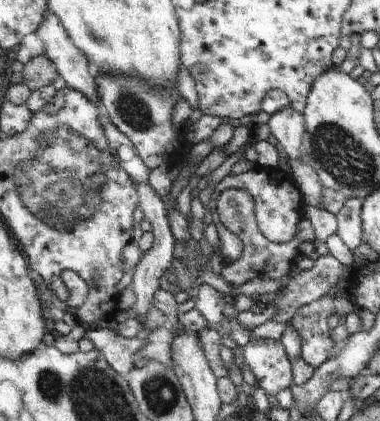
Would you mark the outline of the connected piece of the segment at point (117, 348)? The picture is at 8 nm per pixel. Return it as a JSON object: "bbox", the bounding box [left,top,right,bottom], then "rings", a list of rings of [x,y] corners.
{"bbox":[87,329,147,378],"rings":[[[108,329],[89,330],[87,337],[93,342],[96,349],[101,350],[101,355],[104,356],[108,366],[123,378],[132,368],[131,356],[133,356],[133,352],[141,350],[143,344],[147,342],[147,338],[115,336]]]}

